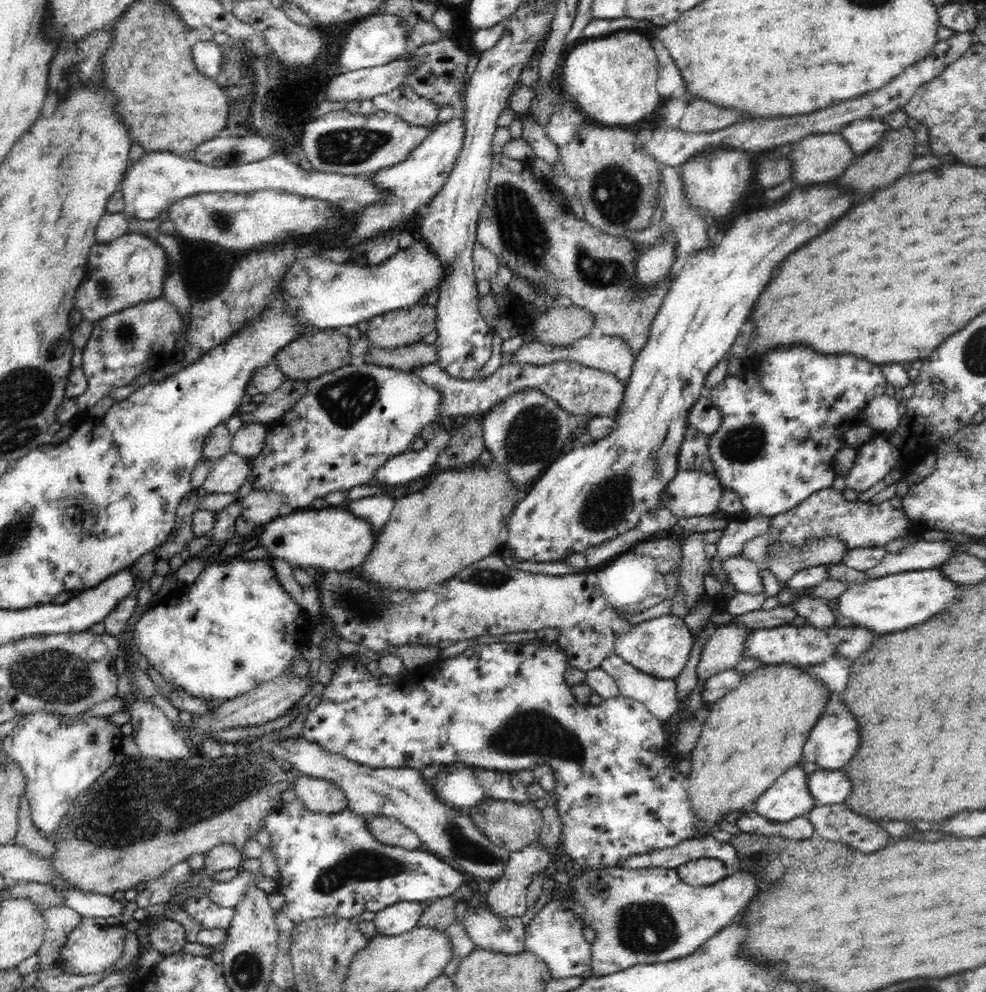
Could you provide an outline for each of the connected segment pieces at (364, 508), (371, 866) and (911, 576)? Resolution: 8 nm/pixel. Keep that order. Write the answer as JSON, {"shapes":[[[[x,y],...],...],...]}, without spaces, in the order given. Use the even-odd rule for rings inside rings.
{"shapes":[[[[370,495],[347,501],[347,510],[372,523],[372,531],[378,536],[381,528],[388,522],[394,504],[395,498],[388,495]]],[[[300,799],[280,802],[265,818],[265,828],[270,834],[270,848],[280,871],[276,887],[285,896],[282,909],[294,925],[324,917],[351,919],[364,912],[376,913],[398,902],[420,903],[444,898],[456,892],[464,882],[462,872],[428,850],[406,850],[382,844],[366,827],[366,817],[348,808],[334,814],[322,814],[308,810]]],[[[939,567],[926,570],[911,570],[890,574],[882,578],[868,579],[857,585],[850,585],[836,597],[836,608],[840,616],[848,618],[855,626],[864,626],[877,636],[906,630],[914,624],[926,622],[936,612],[954,604],[959,588],[950,582]]]]}

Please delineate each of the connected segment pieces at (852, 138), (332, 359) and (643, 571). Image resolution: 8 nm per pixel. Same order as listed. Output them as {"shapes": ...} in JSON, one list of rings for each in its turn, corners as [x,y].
{"shapes":[[[[881,117],[861,118],[846,123],[841,133],[855,156],[861,157],[880,142],[887,129]]],[[[326,330],[318,331],[316,334],[304,334],[290,342],[288,346],[284,346],[276,354],[272,363],[280,367],[282,374],[286,375],[286,379],[309,380],[318,378],[324,373],[329,373],[350,363],[351,353],[348,350],[350,341],[345,330]]],[[[630,550],[600,568],[597,572],[598,590],[610,606],[628,614],[638,614],[656,606],[669,596],[664,575],[657,569],[657,564],[651,556],[636,554]]]]}

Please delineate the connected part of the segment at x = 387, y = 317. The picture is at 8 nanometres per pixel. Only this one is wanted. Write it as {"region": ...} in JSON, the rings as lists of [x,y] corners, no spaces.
{"region":[[[414,304],[372,318],[367,323],[365,336],[370,345],[379,349],[397,349],[422,341],[436,328],[437,308]]]}

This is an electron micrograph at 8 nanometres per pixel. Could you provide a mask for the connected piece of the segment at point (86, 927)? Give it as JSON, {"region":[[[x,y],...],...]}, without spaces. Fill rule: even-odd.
{"region":[[[84,916],[78,927],[70,932],[62,950],[58,955],[57,967],[68,974],[89,975],[100,974],[114,966],[124,952],[124,940],[128,930],[116,924],[101,927],[92,917]]]}

